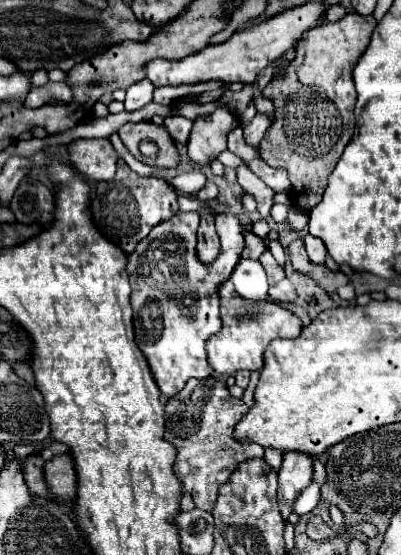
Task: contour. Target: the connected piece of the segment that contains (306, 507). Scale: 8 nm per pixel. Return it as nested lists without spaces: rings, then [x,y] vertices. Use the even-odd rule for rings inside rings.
[[[311,482],[303,492],[301,496],[297,498],[297,504],[295,504],[295,512],[297,514],[307,514],[311,512],[319,502],[319,484],[317,482]]]

